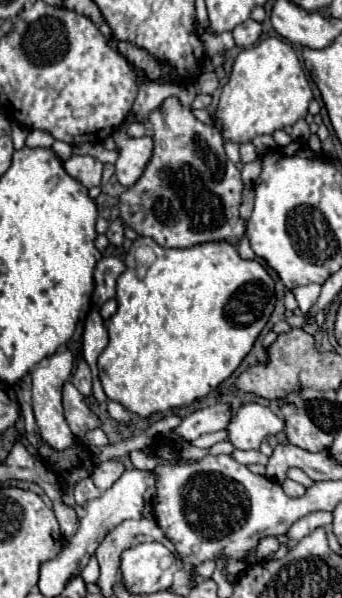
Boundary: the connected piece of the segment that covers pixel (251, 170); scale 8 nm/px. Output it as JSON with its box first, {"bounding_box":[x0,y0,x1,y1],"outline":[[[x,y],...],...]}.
{"bounding_box":[241,159,262,185],"outline":[[[260,159],[254,162],[244,164],[241,169],[241,177],[245,185],[253,184],[258,176],[260,175],[262,169],[262,162]]]}

